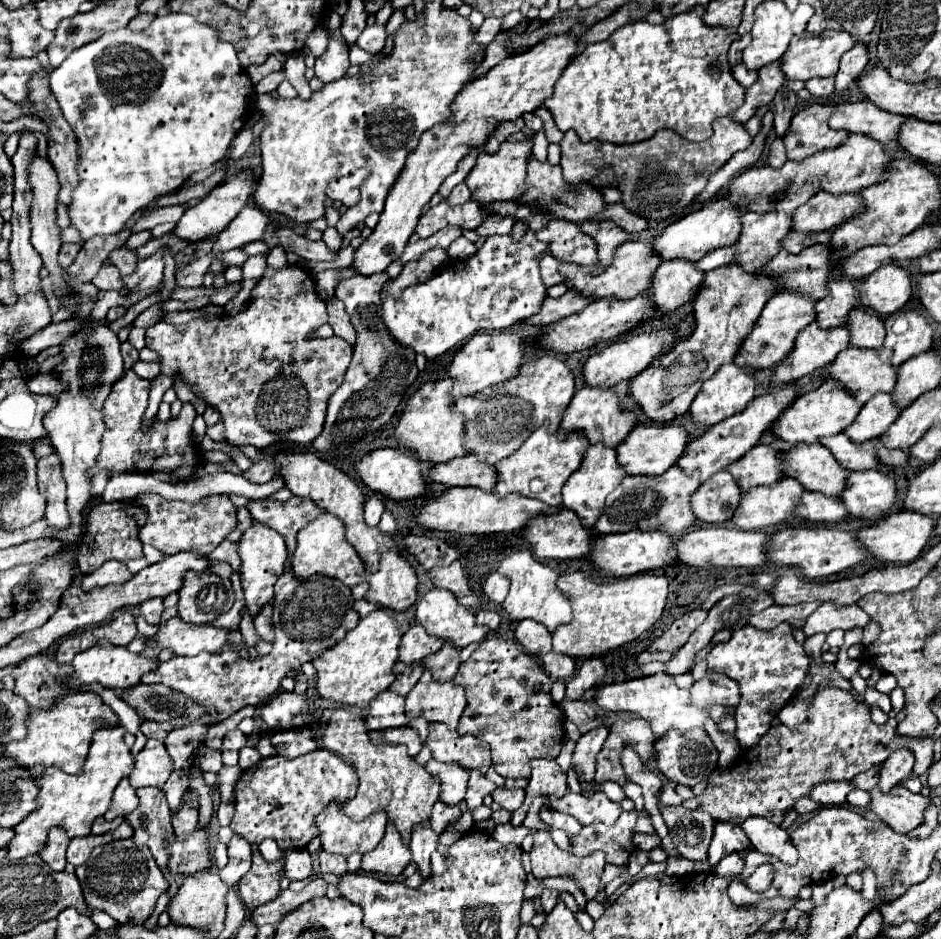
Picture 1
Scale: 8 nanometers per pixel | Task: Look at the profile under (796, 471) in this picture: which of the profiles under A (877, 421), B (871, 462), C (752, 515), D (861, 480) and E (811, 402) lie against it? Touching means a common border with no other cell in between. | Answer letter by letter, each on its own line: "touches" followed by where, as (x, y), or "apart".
A: apart
B: touches (833, 456)
C: touches (796, 480)
D: touches (845, 483)
E: touches (804, 443)

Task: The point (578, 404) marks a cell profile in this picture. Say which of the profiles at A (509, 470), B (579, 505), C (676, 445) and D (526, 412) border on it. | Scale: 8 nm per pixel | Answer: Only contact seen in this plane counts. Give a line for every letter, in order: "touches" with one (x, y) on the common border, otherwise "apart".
A: touches (576, 430)
B: touches (604, 443)
C: touches (626, 437)
D: touches (565, 411)

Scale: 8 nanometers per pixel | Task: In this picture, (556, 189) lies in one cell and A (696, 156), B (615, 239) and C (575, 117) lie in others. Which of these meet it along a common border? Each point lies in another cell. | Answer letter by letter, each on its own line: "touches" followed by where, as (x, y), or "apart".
A: touches (567, 180)
B: touches (587, 221)
C: apart

